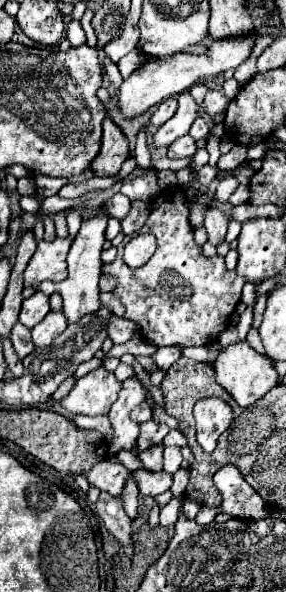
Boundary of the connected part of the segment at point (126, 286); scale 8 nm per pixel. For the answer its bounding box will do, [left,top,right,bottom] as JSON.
[103,186,245,348]

